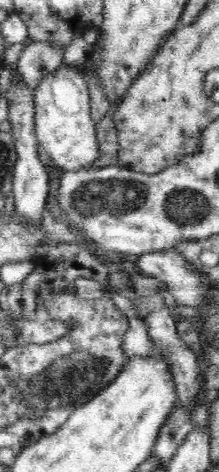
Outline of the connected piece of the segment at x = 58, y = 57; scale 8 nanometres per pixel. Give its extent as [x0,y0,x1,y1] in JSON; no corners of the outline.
[18,42,66,89]

